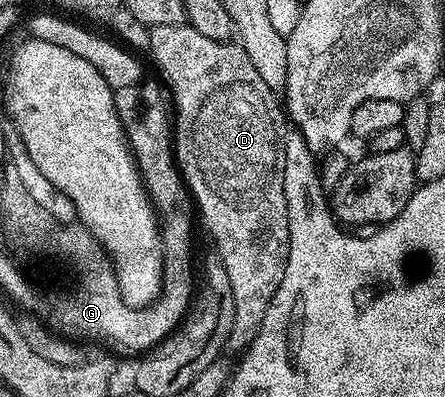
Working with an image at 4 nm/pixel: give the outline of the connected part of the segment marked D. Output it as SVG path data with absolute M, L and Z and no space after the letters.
M182 22L175 25L153 26L149 29L148 55L153 55L153 64L157 72L162 76L164 87L173 95L172 107L175 109L175 159L177 167L181 169L181 176L185 179L190 193L195 201L199 220L205 223L213 244L217 247L216 255L221 265L227 270L227 278L231 278L231 294L235 294L235 322L231 326L228 347L244 350L250 342L259 334L259 326L263 322L263 314L267 314L267 306L271 306L271 298L275 298L275 290L279 290L279 282L283 282L283 270L287 270L287 254L289 253L289 227L287 226L287 198L283 198L283 154L281 142L283 139L282 129L277 129L283 120L283 108L279 103L278 95L259 78L255 66L251 66L251 58L242 50L240 43L226 42L207 38L205 32L200 32L196 26Z

